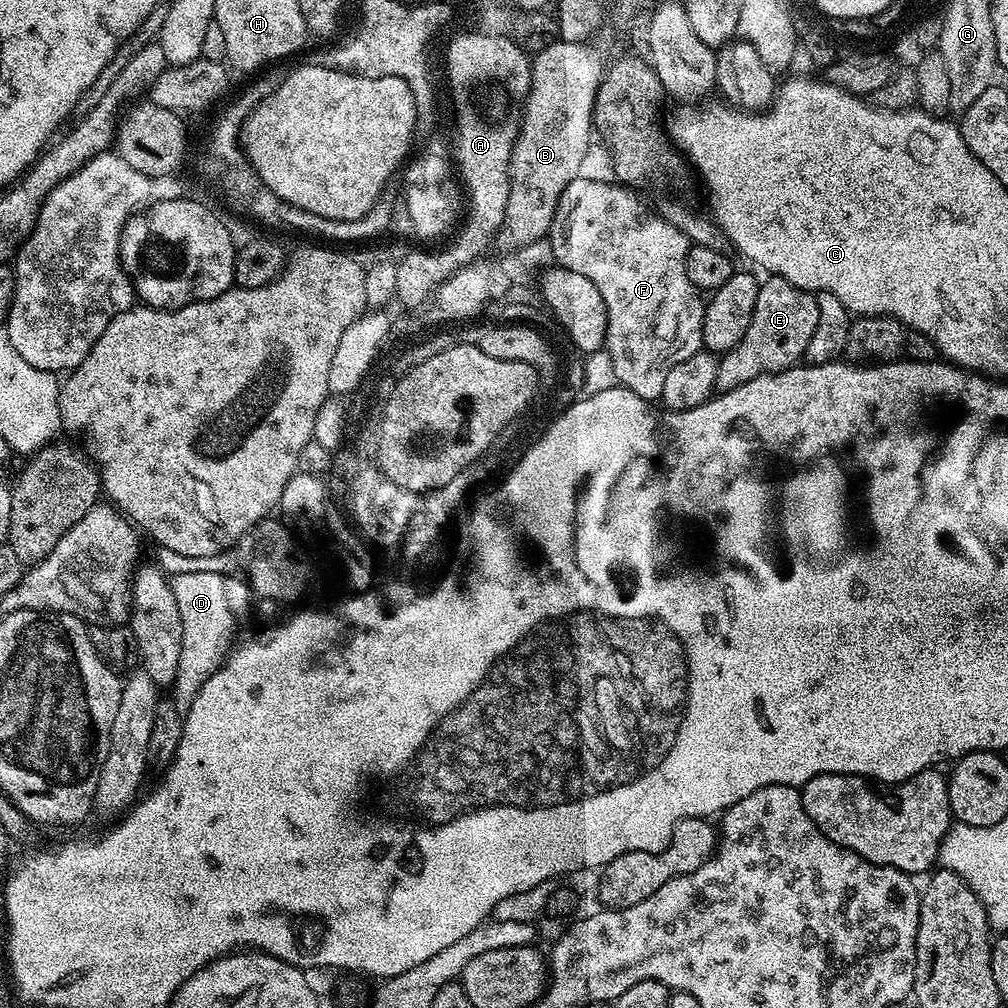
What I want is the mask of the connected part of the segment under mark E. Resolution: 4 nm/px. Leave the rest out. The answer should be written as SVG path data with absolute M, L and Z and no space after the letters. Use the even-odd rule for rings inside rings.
M769 275L767 279L768 281L765 279L761 283L756 295L754 314L750 314L750 326L746 326L746 334L742 334L740 341L729 352L719 357L714 387L717 393L729 392L759 376L770 376L773 372L791 368L805 355L808 336L814 333L814 328L818 324L818 306L815 295L807 288L794 286L778 275Z

